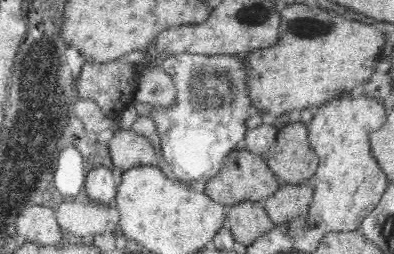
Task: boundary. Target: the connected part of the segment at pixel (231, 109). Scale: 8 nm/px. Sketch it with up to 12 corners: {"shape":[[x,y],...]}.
{"shape":[[169,53],[148,117],[176,179],[211,179],[255,111],[247,53]]}

